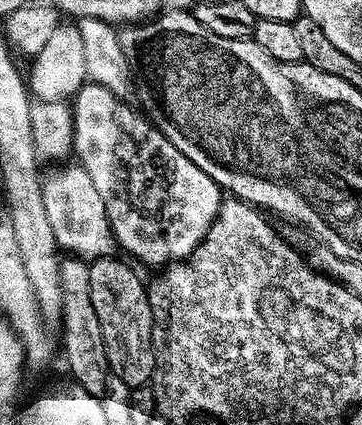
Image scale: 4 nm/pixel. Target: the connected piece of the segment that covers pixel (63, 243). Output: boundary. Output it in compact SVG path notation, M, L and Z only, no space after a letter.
M68 164L53 168L56 170L42 181L42 207L46 207L46 219L50 223L57 250L89 263L100 257L111 257L117 248L116 237L112 234L102 195L98 195L90 175L86 175L81 165Z

